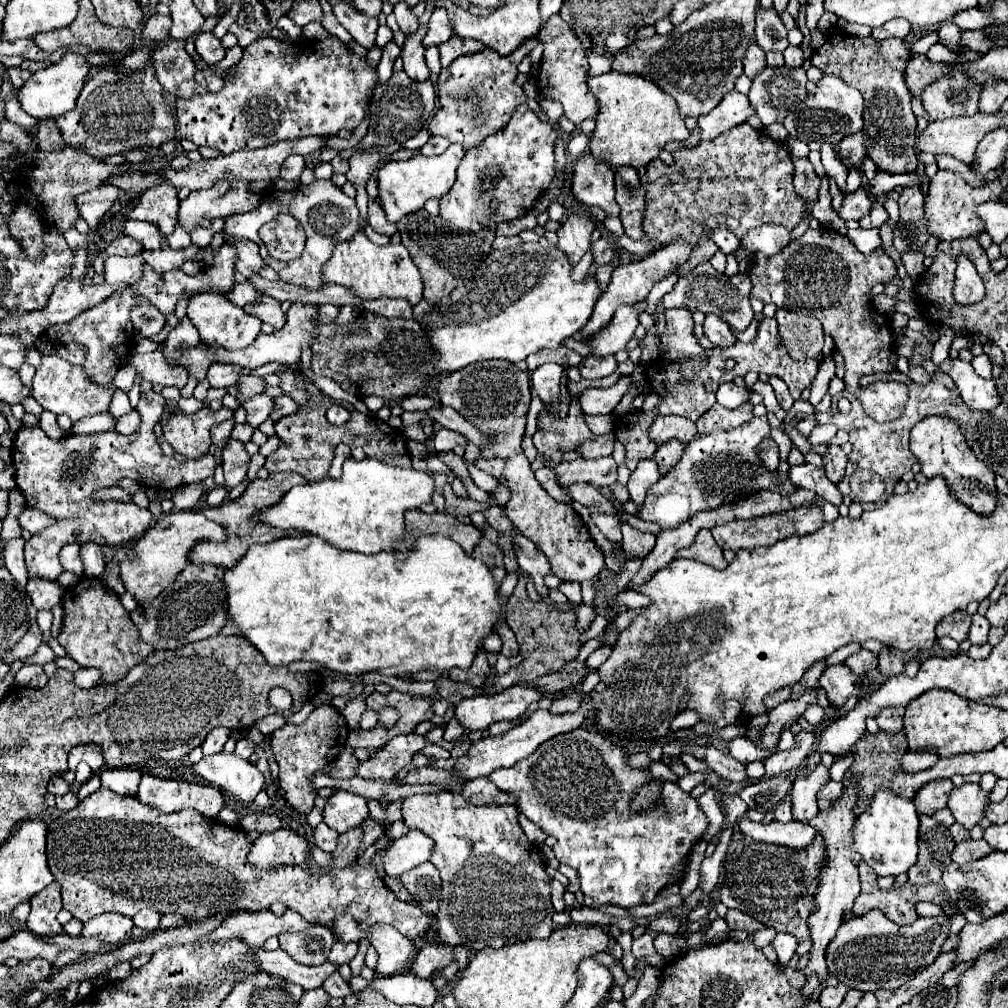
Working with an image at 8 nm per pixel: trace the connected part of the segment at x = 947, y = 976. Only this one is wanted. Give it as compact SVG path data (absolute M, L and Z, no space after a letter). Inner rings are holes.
M967 962L967 964L959 964L959 966L951 968L951 970L947 970L939 982L941 982L945 988L955 988L955 986L957 986L957 980L959 980L959 976L961 976L961 970L967 970L971 964L973 964L973 962Z

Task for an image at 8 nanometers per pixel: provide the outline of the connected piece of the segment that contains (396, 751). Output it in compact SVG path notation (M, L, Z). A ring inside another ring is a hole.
M405 734L389 740L385 748L371 754L369 760L359 764L357 776L361 778L395 778L395 774L407 766L417 752L427 746L427 738L419 734Z

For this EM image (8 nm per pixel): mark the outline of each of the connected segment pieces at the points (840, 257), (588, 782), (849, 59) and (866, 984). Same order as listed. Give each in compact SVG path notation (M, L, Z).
M833 228L825 230L807 230L799 240L789 242L781 252L775 256L765 258L762 252L756 252L755 264L751 268L751 284L753 284L753 296L763 300L765 304L773 302L777 308L789 308L793 312L805 314L805 316L815 316L821 324L825 334L833 336L839 354L845 358L845 390L847 392L857 392L861 390L859 378L865 374L877 374L877 372L895 372L895 366L891 364L891 354L893 354L893 326L887 320L885 314L879 314L871 306L871 288L875 284L887 284L893 280L897 274L897 266L893 258L879 246L873 250L869 256L861 254L853 242L835 232Z
M587 728L551 738L515 766L495 770L489 780L499 790L517 796L517 808L521 814L533 820L545 834L557 838L557 844L553 846L555 858L579 872L583 894L601 906L611 904L629 910L639 904L651 904L665 886L681 882L685 876L683 868L687 854L707 828L707 816L697 800L669 780L661 782L661 794L657 802L653 802L655 808L649 806L639 812L631 810L631 800L639 790L639 784L661 778L655 778L649 768L633 768L627 752L613 744L605 732Z
M835 30L827 32L831 40L823 44L811 56L811 64L823 72L839 76L845 84L861 90L865 98L865 132L869 132L869 158L889 174L911 174L917 170L917 122L911 112L911 92L905 86L905 68L911 58L911 50L901 38L857 38L837 34Z
M871 910L863 916L851 916L839 926L835 938L829 942L829 948L825 952L827 970L835 974L839 982L843 982L847 988L855 988L861 992L875 992L879 988L897 990L899 986L909 982L917 972L933 964L933 960L941 954L941 946L947 940L947 932L949 932L949 920L945 914L933 918L917 918L909 926L897 926L881 910Z

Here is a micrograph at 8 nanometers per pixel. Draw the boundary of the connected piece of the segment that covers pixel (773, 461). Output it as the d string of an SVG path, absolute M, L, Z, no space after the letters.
M765 440L761 444L761 450L759 450L759 458L763 460L763 464L769 468L769 470L777 470L777 464L779 464L779 448L773 440Z

